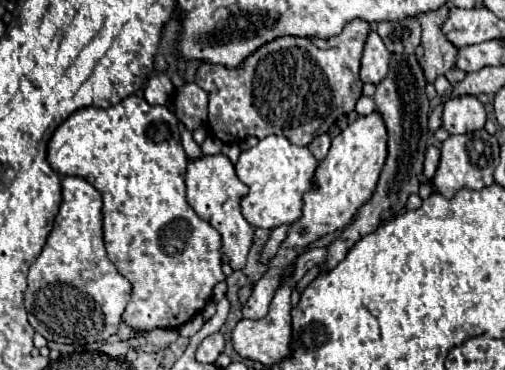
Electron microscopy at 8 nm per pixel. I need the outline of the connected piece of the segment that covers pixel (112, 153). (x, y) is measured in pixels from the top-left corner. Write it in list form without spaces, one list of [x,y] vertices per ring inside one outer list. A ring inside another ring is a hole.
[[[127,96],[123,98],[119,104],[111,106],[111,108],[81,108],[75,114],[71,114],[53,134],[53,138],[49,140],[49,152],[47,152],[47,160],[51,164],[51,168],[59,174],[59,176],[81,176],[85,178],[89,184],[93,184],[101,196],[103,196],[103,236],[105,236],[105,248],[109,254],[109,260],[117,266],[117,270],[131,282],[133,286],[133,298],[127,304],[125,312],[123,312],[123,322],[127,322],[131,328],[135,330],[153,330],[153,328],[179,328],[181,324],[185,324],[187,320],[191,320],[195,314],[199,314],[205,304],[211,300],[211,290],[217,282],[225,280],[225,274],[221,270],[221,236],[219,232],[205,220],[201,220],[195,210],[189,206],[187,196],[185,196],[185,174],[187,174],[187,166],[189,166],[189,158],[183,150],[181,144],[181,132],[179,132],[179,120],[175,118],[175,114],[167,108],[167,106],[149,106],[145,102],[145,98],[141,96]]]

